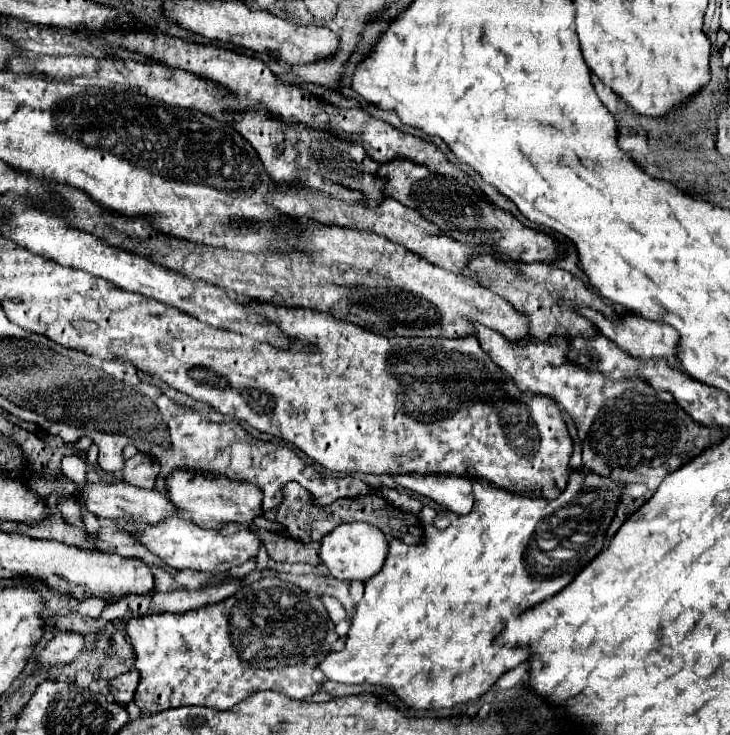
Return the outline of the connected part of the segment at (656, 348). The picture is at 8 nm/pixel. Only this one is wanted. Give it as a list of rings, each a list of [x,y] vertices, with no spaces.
[[[581,307],[579,311],[587,319],[591,319],[607,339],[611,339],[619,349],[623,349],[631,357],[641,359],[641,361],[667,359],[669,367],[677,367],[679,365],[677,353],[679,353],[679,341],[681,341],[681,337],[679,337],[679,333],[673,327],[663,325],[663,323],[655,323],[655,321],[647,321],[643,317],[623,317],[621,321],[607,321],[599,311],[593,311],[589,307]]]

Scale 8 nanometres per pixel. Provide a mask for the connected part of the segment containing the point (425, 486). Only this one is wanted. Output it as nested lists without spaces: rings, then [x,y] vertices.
[[[393,477],[397,485],[433,499],[445,509],[467,515],[473,509],[473,485],[465,477]]]

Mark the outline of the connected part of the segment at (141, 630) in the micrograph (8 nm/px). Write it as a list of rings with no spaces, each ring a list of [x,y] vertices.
[[[263,577],[257,579],[249,585],[245,585],[243,589],[239,589],[235,595],[227,597],[221,603],[215,605],[207,605],[207,607],[199,607],[193,611],[185,611],[185,613],[155,613],[155,615],[145,615],[145,617],[133,617],[127,621],[127,637],[135,649],[135,667],[141,673],[141,681],[139,681],[139,689],[135,693],[135,703],[139,705],[139,709],[143,713],[159,713],[163,709],[171,709],[171,707],[183,707],[183,705],[203,705],[203,707],[213,707],[213,709],[231,709],[233,705],[241,703],[243,699],[247,699],[251,693],[255,691],[279,691],[283,695],[287,695],[289,699],[303,699],[307,695],[313,695],[315,691],[319,691],[319,683],[313,681],[313,669],[319,665],[319,661],[327,655],[327,651],[337,643],[337,633],[335,633],[335,625],[329,619],[321,599],[307,595],[305,591],[301,591],[297,585],[289,583],[289,581],[281,581],[277,577]]]

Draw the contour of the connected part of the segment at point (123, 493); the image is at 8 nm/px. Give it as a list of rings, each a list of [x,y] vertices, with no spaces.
[[[115,481],[115,483],[87,483],[79,503],[85,503],[85,507],[95,513],[97,517],[103,519],[113,519],[113,521],[125,521],[125,523],[147,523],[147,525],[157,525],[165,521],[167,517],[179,513],[175,503],[161,491],[157,489],[139,489],[133,487],[125,481]]]

